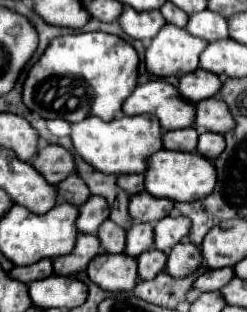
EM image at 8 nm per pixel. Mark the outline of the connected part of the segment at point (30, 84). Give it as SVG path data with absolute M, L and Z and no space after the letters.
M71 33L55 37L27 73L23 83L23 103L43 119L77 123L91 113L103 121L111 121L137 85L137 67L139 57L135 49L117 35Z

